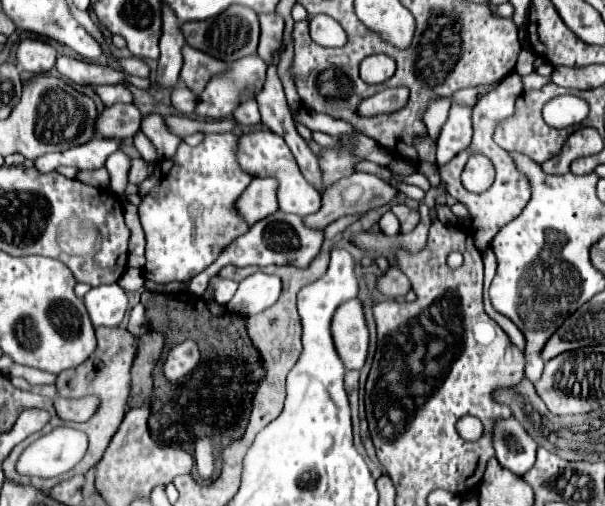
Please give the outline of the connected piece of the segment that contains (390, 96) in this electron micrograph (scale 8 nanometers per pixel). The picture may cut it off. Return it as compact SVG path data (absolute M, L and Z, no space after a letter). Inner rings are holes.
M389 88L383 90L357 106L359 116L377 116L377 114L391 114L401 110L407 104L409 90L407 88Z

